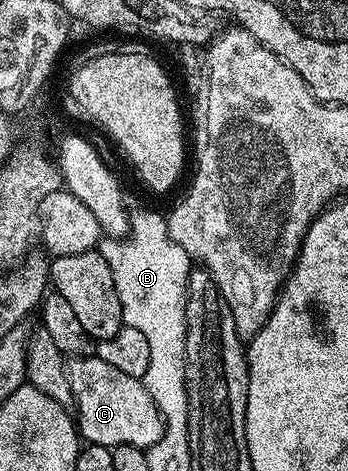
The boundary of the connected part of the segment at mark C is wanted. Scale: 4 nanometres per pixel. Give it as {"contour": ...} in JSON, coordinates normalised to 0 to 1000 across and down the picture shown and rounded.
{"contour":[[[279,758],[204,760],[193,769],[190,790],[195,792],[195,817],[207,817],[213,837],[224,919],[250,943],[273,941],[319,953],[345,945],[428,953],[437,945],[448,945],[448,936],[460,936],[466,879],[448,868],[437,843],[425,843],[425,826],[408,815],[405,805],[374,800]]]}

